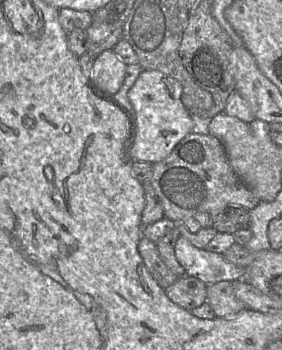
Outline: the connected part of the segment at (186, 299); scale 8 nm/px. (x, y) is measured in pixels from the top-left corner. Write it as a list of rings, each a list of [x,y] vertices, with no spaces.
[[[185,275],[165,289],[165,293],[172,302],[191,311],[206,302],[207,286],[196,277]]]

